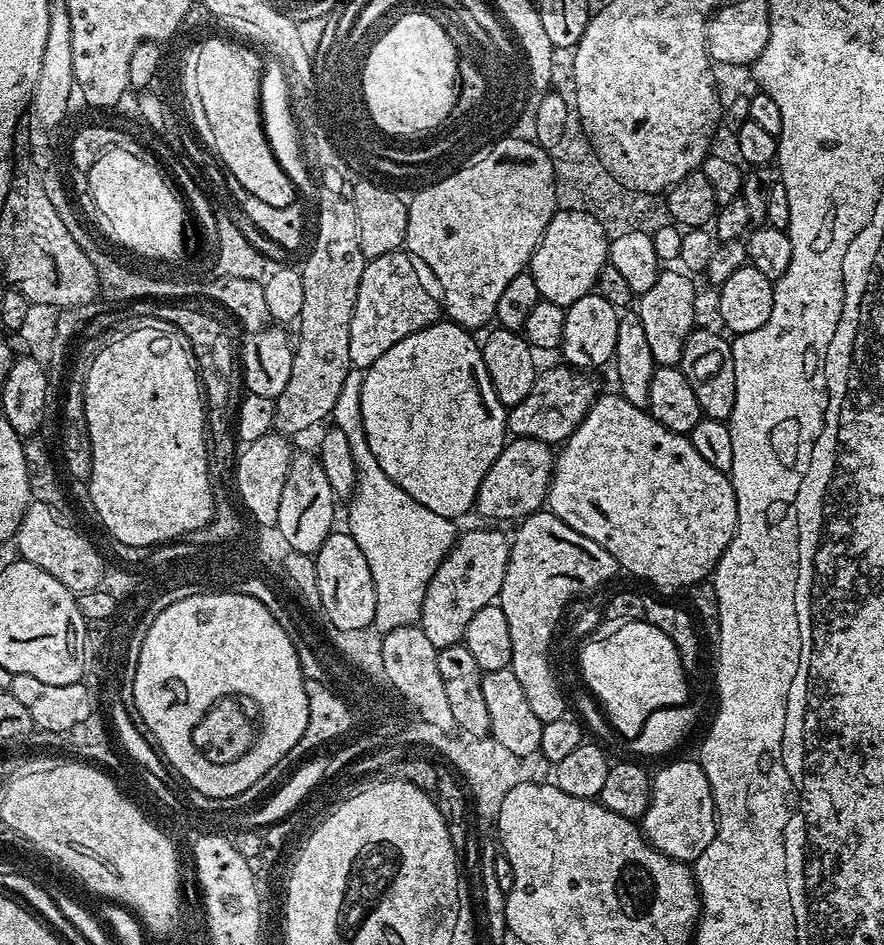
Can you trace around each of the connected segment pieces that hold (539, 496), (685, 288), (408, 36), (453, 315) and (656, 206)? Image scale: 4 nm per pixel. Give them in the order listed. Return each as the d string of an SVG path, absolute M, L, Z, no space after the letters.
M509 439L498 454L498 458L494 458L486 478L482 478L482 486L478 486L475 513L487 517L492 522L500 522L496 520L519 522L525 516L541 511L548 498L553 463L553 449L540 440Z
M680 270L677 271L661 271L657 275L654 286L650 286L646 290L646 294L638 297L638 315L650 350L654 353L657 365L660 366L679 365L686 338L696 328L694 298L698 289L697 285L692 285L693 277L691 275Z
M406 14L374 46L372 60L366 61L366 98L376 120L388 132L416 132L428 124L440 128L440 116L448 112L453 94L458 92L456 45L438 22L426 14Z
M464 166L432 182L407 205L404 248L430 266L447 319L469 330L491 325L502 290L531 265L542 234L490 230L484 196L470 196L470 188L464 188Z
M569 123L562 138L554 142L550 155L556 179L557 205L566 210L582 210L598 218L609 237L635 232L651 234L657 232L666 222L663 199L646 192L635 192L619 184L610 174L610 170L606 170L606 166L602 166L602 162L596 157L596 150L579 123Z

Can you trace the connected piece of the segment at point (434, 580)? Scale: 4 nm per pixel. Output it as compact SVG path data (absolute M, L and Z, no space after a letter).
M489 526L463 533L426 586L418 625L437 649L461 643L466 626L470 626L470 618L500 595L502 578L506 578L510 540L496 528L499 527Z

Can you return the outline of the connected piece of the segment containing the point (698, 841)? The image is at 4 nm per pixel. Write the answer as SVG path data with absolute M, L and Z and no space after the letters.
M676 760L660 768L650 780L652 792L642 817L645 840L671 860L694 862L716 837L714 794L702 766L695 760Z

